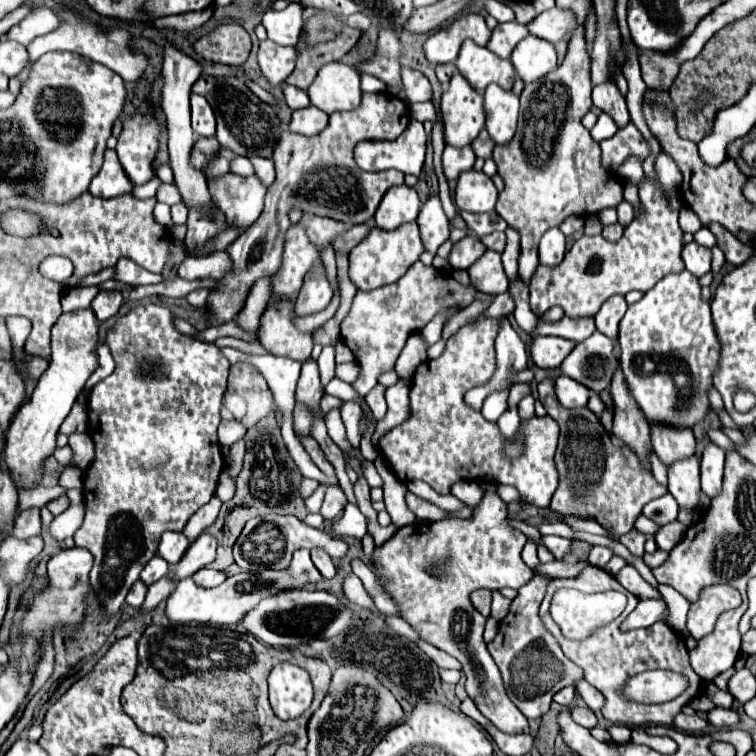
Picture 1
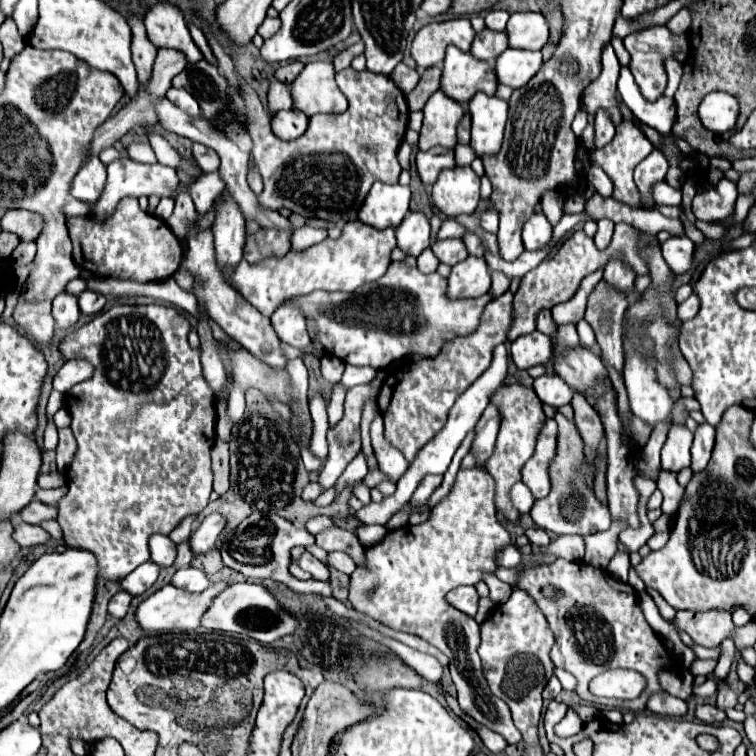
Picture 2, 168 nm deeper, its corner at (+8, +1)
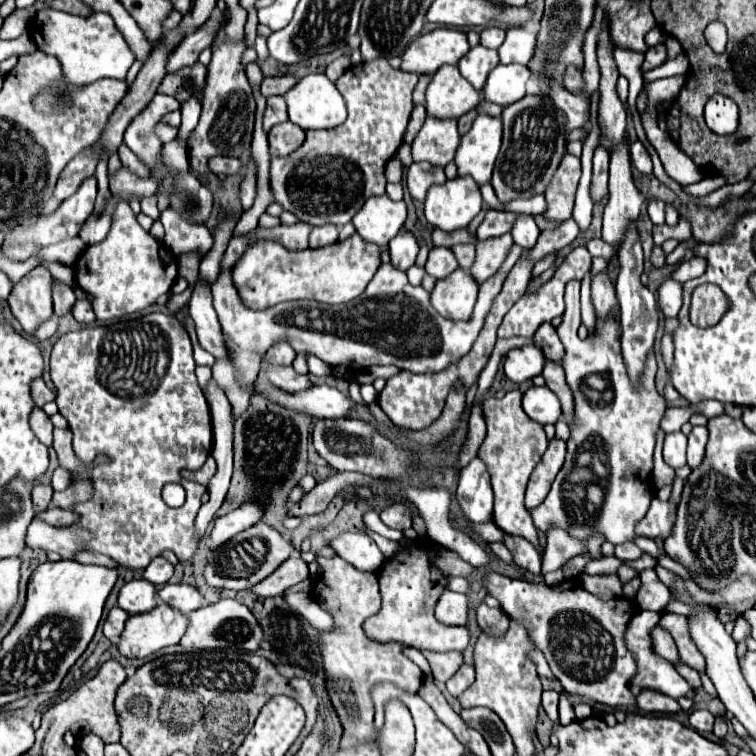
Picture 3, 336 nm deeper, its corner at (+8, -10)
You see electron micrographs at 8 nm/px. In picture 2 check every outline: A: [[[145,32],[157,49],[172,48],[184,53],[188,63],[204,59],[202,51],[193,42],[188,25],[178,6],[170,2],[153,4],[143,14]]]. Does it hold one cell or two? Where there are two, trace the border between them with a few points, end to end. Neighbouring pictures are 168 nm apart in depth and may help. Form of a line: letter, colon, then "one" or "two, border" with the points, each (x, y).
A: one

